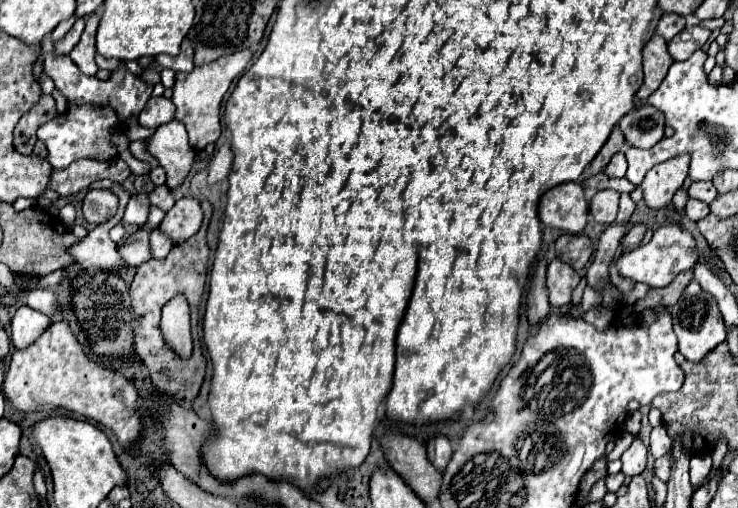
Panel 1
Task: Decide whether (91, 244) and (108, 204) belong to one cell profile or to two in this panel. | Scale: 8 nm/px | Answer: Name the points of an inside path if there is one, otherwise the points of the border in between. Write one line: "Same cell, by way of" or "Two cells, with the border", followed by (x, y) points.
Two cells, with the border (96, 225), (106, 223), (106, 221), (112, 219), (112, 217), (114, 217), (118, 212), (119, 198), (111, 191), (111, 189)

